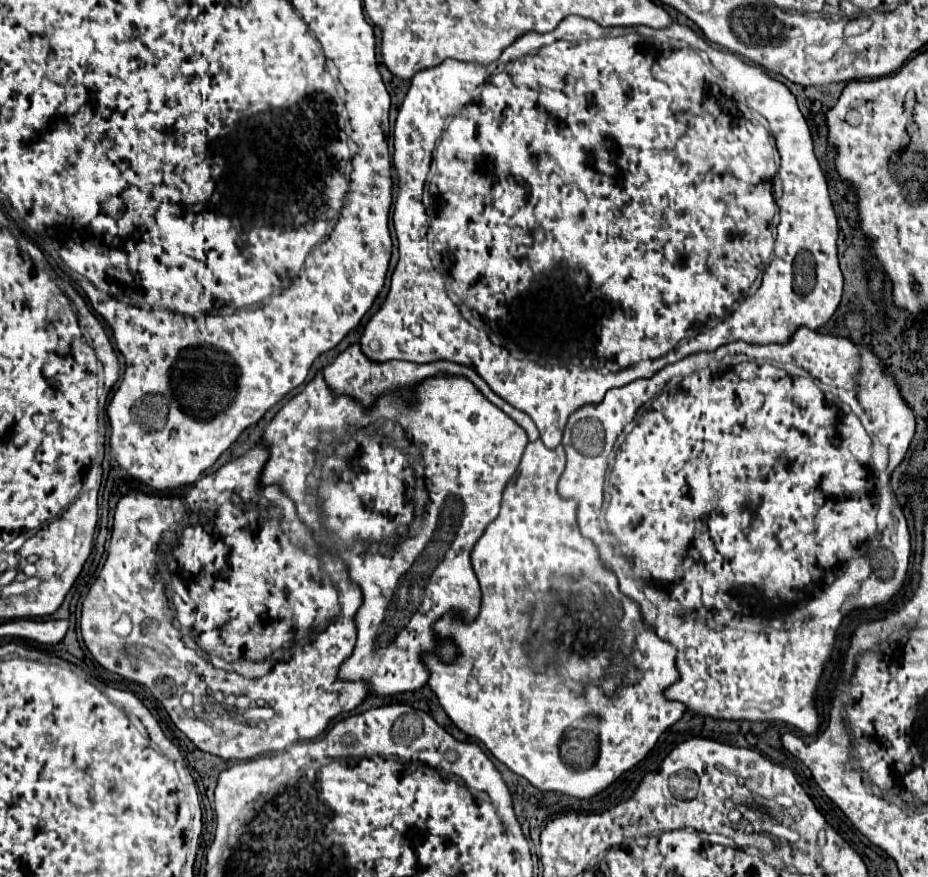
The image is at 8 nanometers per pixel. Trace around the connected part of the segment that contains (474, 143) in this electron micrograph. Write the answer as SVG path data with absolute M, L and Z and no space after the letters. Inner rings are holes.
M566 17L554 31L550 33L526 33L522 35L520 39L516 39L516 43L512 43L510 47L506 47L502 51L502 55L494 61L494 63L488 63L488 65L478 65L478 63L462 63L462 61L454 61L454 59L446 59L442 65L438 67L432 67L432 69L424 69L420 73L416 73L412 77L412 85L408 89L408 95L400 107L400 113L398 113L398 119L396 119L396 129L394 129L394 171L396 171L396 179L398 179L398 195L396 195L396 203L394 203L394 227L396 227L396 235L398 235L398 249L400 249L400 259L398 259L398 265L392 273L392 283L390 283L390 291L388 291L388 297L384 301L384 305L372 315L372 319L368 321L366 329L364 329L364 335L360 339L360 349L362 353L374 361L374 363L384 363L384 361L394 361L394 359L400 359L400 361L414 361L414 363L432 363L432 361L454 361L454 363L460 363L460 365L466 365L466 367L472 367L488 385L490 389L500 395L504 401L508 401L512 407L524 411L526 415L530 415L530 419L536 423L538 431L540 431L540 439L544 441L544 445L548 449L554 449L560 445L560 439L562 439L562 431L564 431L564 425L568 421L568 417L584 407L584 405L590 405L590 403L600 403L606 395L608 389L614 389L614 387L622 387L622 385L628 385L630 381L636 381L636 379L648 379L652 377L658 369L664 369L668 363L676 363L692 353L702 353L702 351L716 351L718 347L726 345L726 343L732 343L732 341L744 341L744 343L752 343L752 345L770 345L770 343L788 343L794 335L796 329L800 327L808 327L808 329L820 329L836 311L838 303L840 303L840 297L842 297L844 277L840 267L838 267L838 257L836 257L836 237L838 237L838 221L836 221L836 215L834 215L834 209L832 209L832 203L830 203L830 197L828 197L828 185L826 185L826 177L818 165L818 159L812 151L812 137L810 137L810 129L808 129L808 123L806 119L802 117L800 109L798 109L798 103L796 103L796 97L788 91L788 87L772 77L768 77L764 73L762 67L756 67L756 65L748 65L746 61L738 59L738 55L734 53L722 53L720 49L714 49L705 39L700 37L698 32L692 31L690 27L686 25L678 25L678 23L672 23L670 27L666 29L648 29L648 27L602 27L598 25L596 21L592 19L584 19L584 17ZM424 187L428 187L432 199L434 199L434 207L430 211L429 226L434 233L434 239L432 243L426 239L426 209L422 205L422 195L424 195ZM779 219L776 224L772 221ZM446 292L452 292L458 297L458 305L466 307L470 311L470 315L474 315L474 319L478 319L482 325L478 325L480 329L472 327L464 315L460 313L458 305L448 297ZM498 303L514 303L514 311L506 311L506 307L498 307ZM372 339L378 339L380 341L380 351L370 351L368 343ZM600 371L616 371L616 373L608 373L608 375L602 375Z

